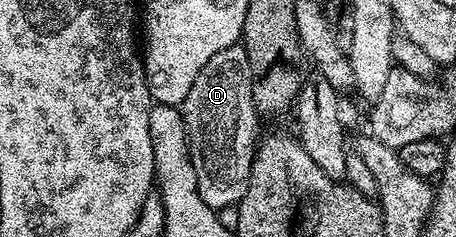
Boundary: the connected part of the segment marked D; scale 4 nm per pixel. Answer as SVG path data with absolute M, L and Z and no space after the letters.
M240 43L231 45L226 51L218 51L198 71L198 79L194 79L194 87L190 87L190 95L186 95L182 106L198 195L202 195L206 207L217 211L239 205L250 183L258 144L258 114L252 98L252 82L246 51Z

